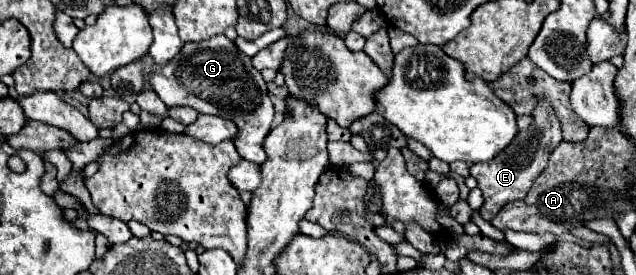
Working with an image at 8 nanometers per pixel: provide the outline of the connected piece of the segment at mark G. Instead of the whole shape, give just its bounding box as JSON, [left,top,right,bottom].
[148,35,274,165]

